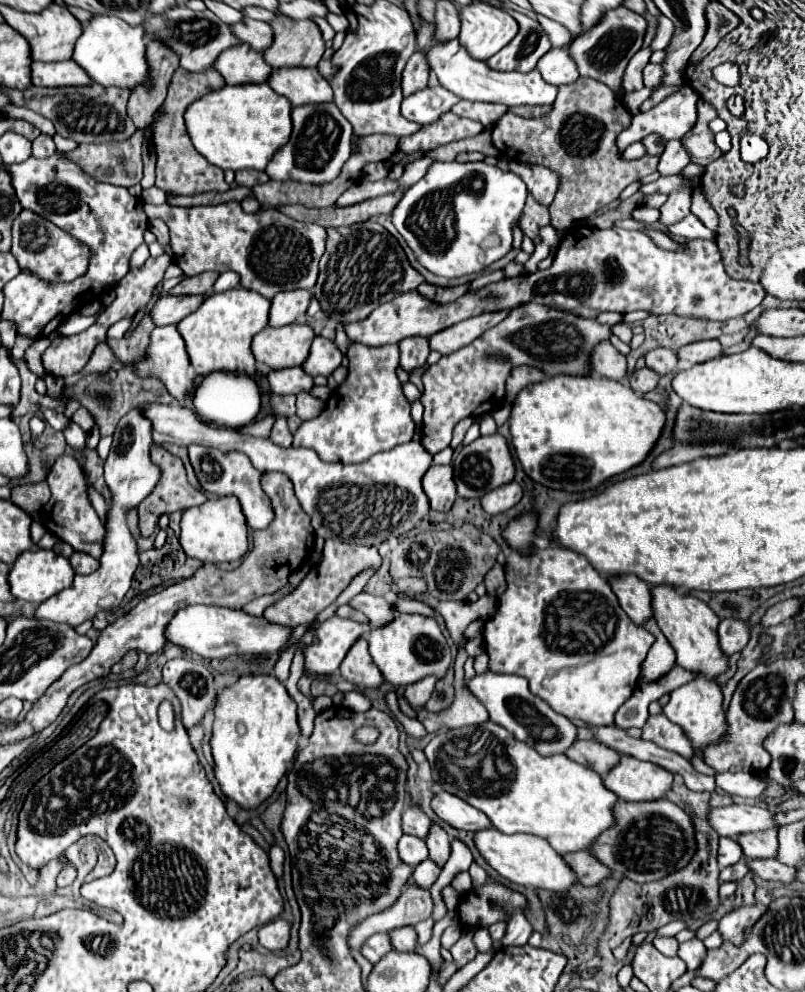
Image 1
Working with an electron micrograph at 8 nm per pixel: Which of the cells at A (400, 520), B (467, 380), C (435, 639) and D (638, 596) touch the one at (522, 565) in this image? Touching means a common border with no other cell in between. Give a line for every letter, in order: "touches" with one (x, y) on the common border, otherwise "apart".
A: apart
B: apart
C: apart
D: touches (620, 605)

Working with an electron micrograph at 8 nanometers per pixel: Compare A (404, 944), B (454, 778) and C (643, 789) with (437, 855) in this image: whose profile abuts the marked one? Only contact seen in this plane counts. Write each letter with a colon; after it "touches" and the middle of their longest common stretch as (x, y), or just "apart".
A: apart
B: apart
C: apart

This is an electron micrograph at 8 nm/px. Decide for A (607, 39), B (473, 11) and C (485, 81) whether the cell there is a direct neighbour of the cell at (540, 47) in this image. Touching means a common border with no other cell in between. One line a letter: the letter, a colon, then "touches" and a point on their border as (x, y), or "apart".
A: apart
B: touches (512, 37)
C: touches (507, 71)

